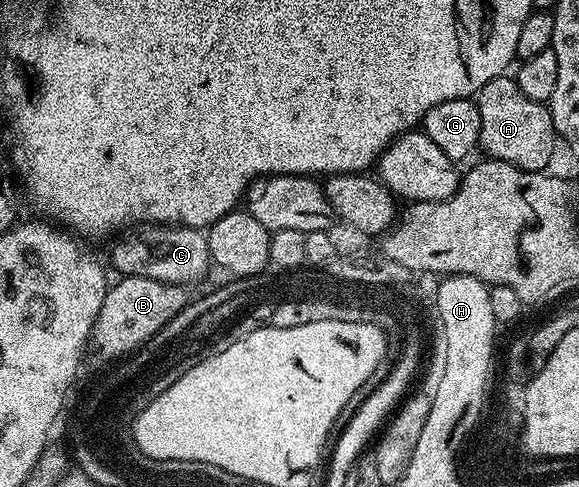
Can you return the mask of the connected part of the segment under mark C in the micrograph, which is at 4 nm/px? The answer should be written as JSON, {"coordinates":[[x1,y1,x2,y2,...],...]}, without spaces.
{"coordinates":[[140,221,121,230,116,237,112,243,112,263,120,270,121,276,141,275,163,283,193,285,210,268,208,236,198,227]]}

